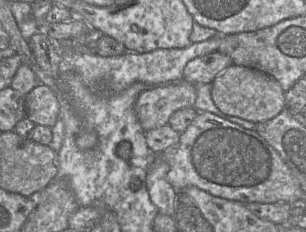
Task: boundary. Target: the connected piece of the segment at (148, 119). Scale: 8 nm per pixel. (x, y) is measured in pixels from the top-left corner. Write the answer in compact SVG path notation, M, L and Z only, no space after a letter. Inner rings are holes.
M187 81L168 82L141 92L135 111L141 127L148 131L167 125L175 111L193 107L196 98L196 85Z

